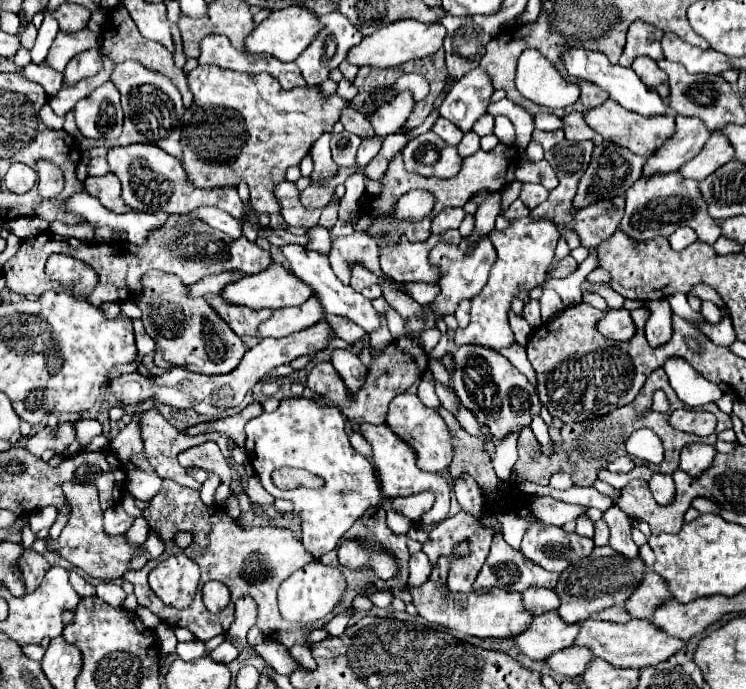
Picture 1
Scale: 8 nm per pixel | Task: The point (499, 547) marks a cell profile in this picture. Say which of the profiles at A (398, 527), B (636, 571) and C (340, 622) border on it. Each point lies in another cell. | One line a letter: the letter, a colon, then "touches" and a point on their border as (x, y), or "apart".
A: apart
B: touches (558, 580)
C: apart

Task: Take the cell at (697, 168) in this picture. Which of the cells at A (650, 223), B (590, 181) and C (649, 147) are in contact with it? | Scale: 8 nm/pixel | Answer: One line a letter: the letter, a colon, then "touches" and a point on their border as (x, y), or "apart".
A: touches (686, 177)
B: apart
C: apart

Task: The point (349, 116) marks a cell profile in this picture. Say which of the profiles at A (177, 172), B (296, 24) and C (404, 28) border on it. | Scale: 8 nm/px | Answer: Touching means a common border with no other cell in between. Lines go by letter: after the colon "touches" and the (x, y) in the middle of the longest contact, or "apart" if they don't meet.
A: apart
B: apart
C: apart

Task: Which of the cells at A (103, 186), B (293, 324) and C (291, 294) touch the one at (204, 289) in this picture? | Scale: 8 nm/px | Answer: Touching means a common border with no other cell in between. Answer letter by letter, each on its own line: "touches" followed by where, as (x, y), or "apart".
A: apart
B: apart
C: touches (230, 283)

